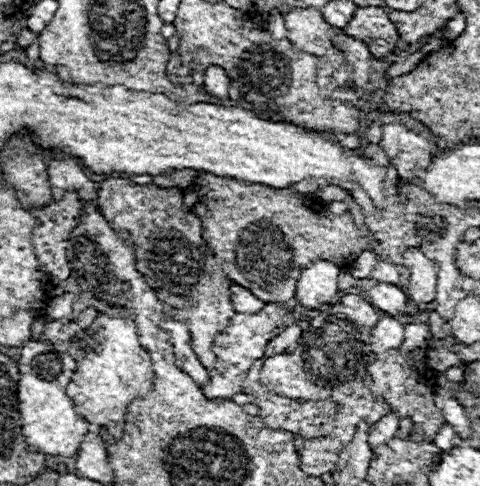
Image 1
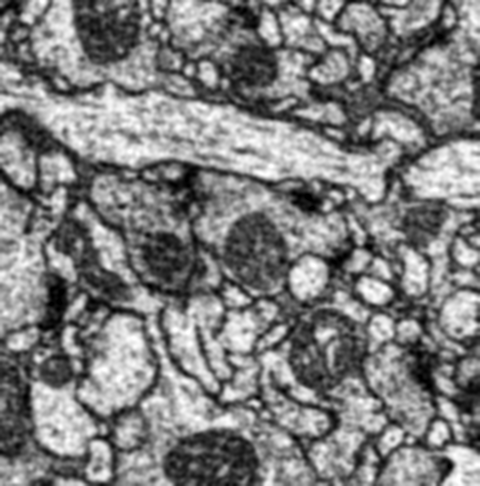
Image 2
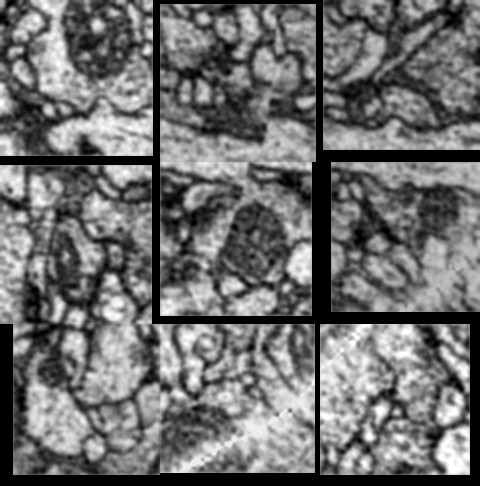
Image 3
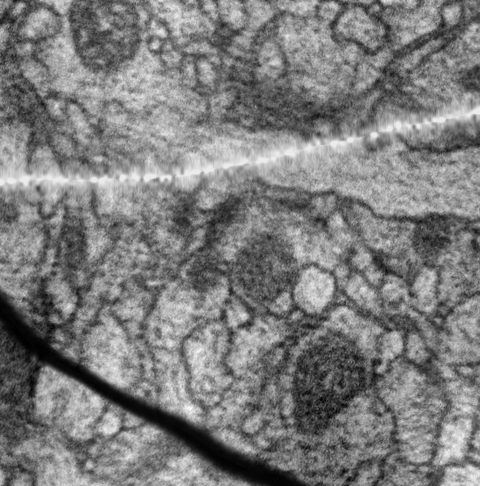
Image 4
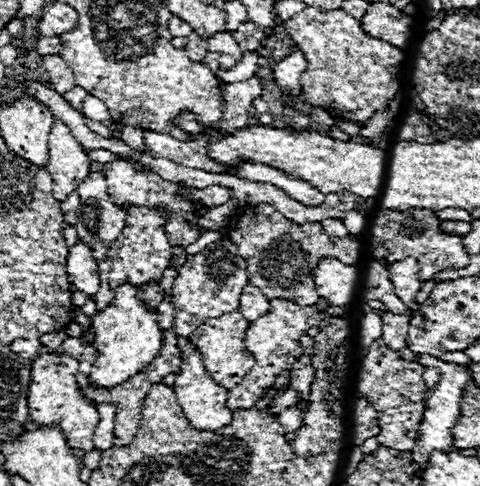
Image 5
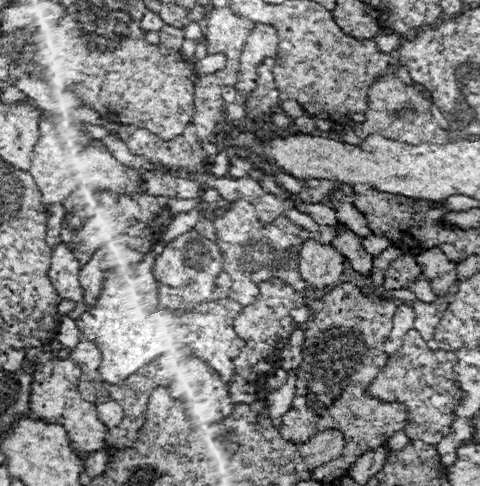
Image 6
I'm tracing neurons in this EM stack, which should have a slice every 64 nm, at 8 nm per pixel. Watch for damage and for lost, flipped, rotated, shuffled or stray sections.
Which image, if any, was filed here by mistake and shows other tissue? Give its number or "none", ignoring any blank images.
none

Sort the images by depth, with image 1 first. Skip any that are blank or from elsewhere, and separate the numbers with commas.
1, 2, 3, 4, 5, 6

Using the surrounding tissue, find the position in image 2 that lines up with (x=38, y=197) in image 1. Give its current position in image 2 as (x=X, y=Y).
(x=29, y=192)

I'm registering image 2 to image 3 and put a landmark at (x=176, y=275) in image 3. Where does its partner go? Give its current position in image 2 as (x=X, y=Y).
(x=185, y=261)

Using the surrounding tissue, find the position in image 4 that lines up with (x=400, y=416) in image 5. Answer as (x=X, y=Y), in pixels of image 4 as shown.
(x=419, y=430)

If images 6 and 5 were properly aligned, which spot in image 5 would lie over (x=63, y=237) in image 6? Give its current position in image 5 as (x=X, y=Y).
(x=79, y=227)

